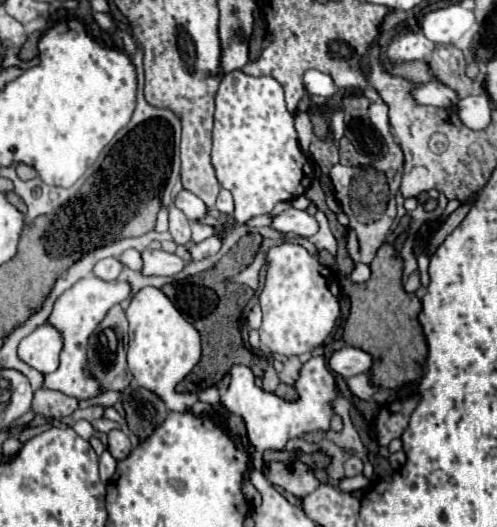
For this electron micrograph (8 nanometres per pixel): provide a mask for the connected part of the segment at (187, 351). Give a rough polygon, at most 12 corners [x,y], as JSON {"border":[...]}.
{"border":[[154,286],[130,302],[134,380],[178,408],[200,334]]}

